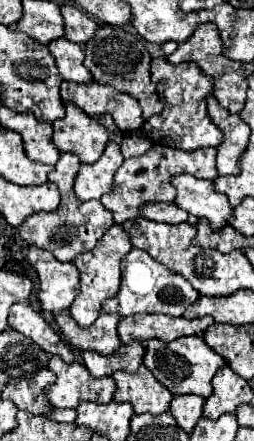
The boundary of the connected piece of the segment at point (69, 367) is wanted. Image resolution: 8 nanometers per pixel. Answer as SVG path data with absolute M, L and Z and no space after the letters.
M50 357L48 369L56 373L56 381L46 387L44 395L54 407L76 409L78 401L108 403L116 389L112 377L92 377L80 363L64 363L60 357Z

